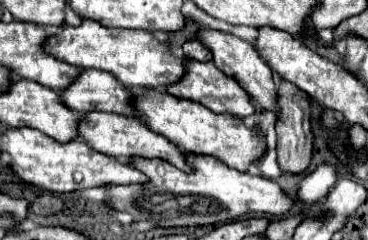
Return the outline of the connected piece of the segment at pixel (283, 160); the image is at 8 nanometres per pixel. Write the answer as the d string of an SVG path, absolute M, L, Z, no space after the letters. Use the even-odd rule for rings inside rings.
M283 81L279 87L279 117L277 117L277 161L281 171L287 173L303 173L309 167L311 151L313 151L313 135L311 135L311 111L307 103L307 95L293 87L293 83Z

